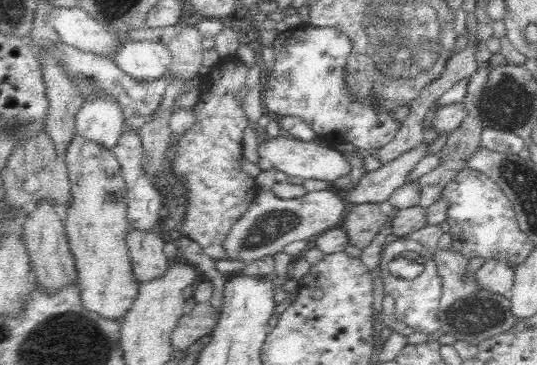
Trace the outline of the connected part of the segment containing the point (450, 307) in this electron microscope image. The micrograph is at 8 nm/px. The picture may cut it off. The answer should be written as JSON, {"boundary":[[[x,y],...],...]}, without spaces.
{"boundary":[[[450,247],[445,250],[438,248],[431,251],[432,258],[437,266],[437,274],[443,282],[443,297],[439,305],[438,319],[440,329],[455,337],[458,341],[467,341],[479,347],[481,341],[491,339],[499,333],[509,331],[519,322],[511,312],[511,303],[503,295],[490,293],[487,289],[480,289],[476,274],[467,275],[469,260],[463,254]]]}

